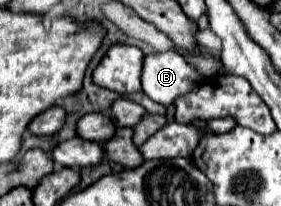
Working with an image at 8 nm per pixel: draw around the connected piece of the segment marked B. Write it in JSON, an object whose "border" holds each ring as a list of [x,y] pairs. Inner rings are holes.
{"border":[[[157,52],[143,60],[143,92],[163,106],[171,106],[175,98],[195,90],[201,80],[203,76],[181,52]]]}

